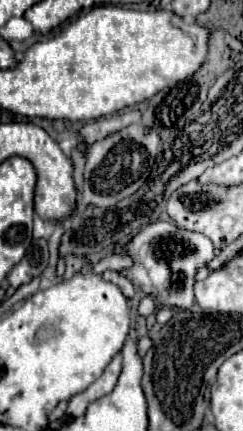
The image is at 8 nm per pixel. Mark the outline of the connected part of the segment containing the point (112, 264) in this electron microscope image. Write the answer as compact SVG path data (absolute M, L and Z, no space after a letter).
M113 254L109 258L103 258L99 262L95 262L91 268L93 272L105 272L105 270L127 270L133 266L133 260L129 256L119 256L119 254Z

